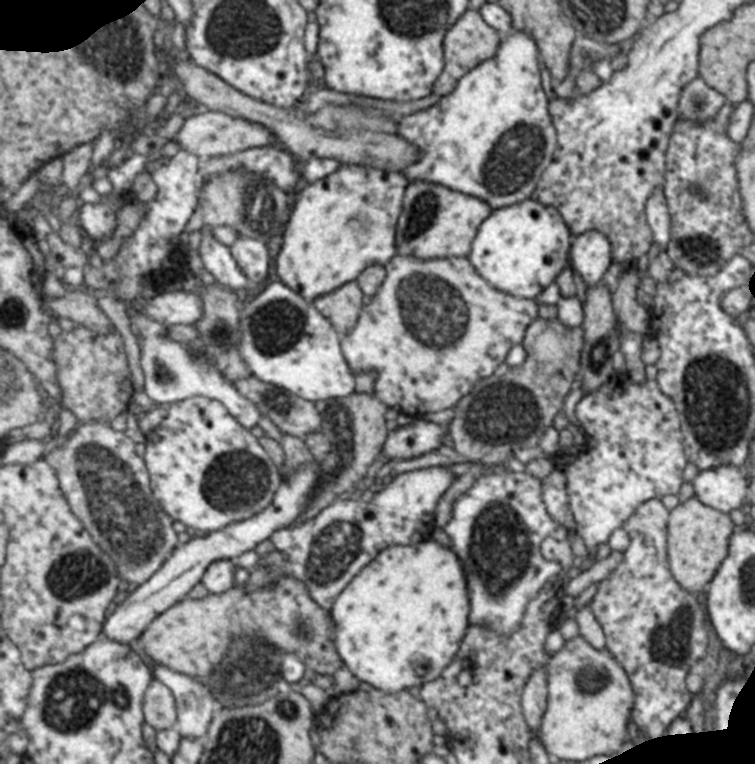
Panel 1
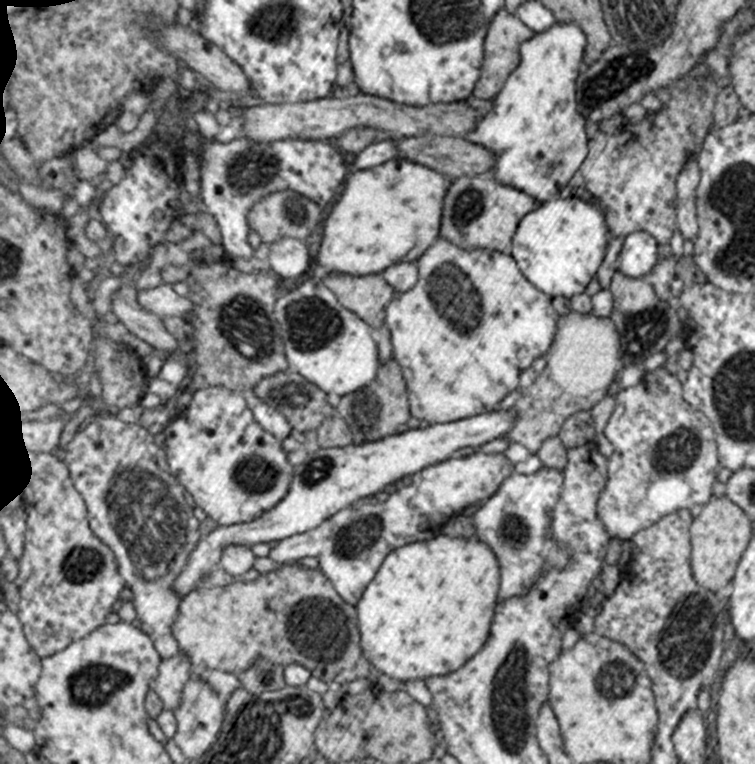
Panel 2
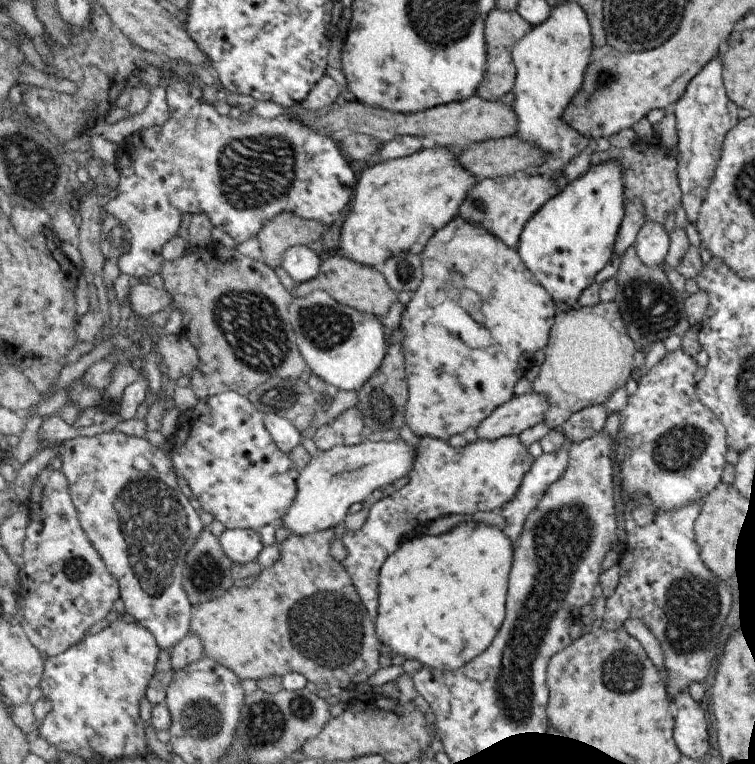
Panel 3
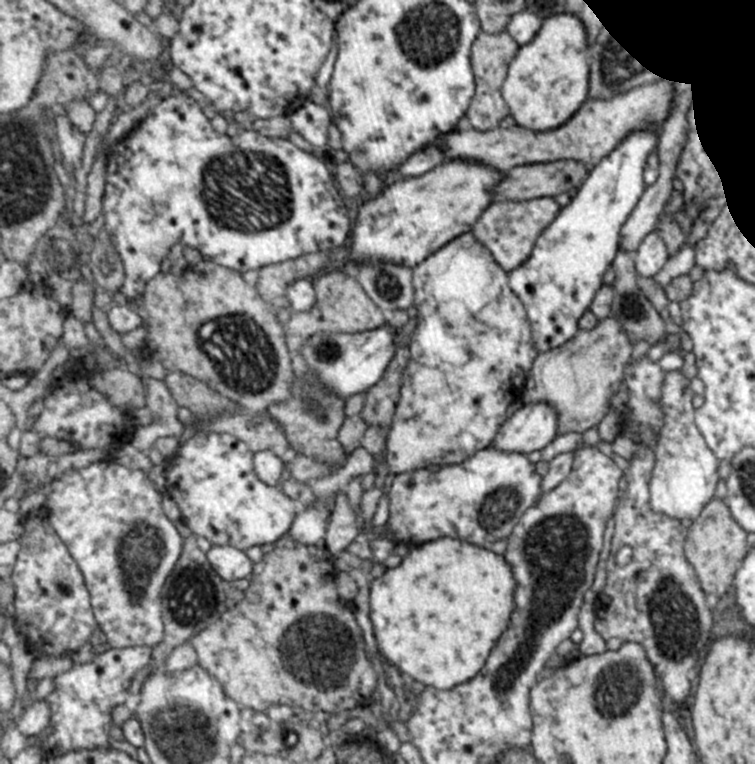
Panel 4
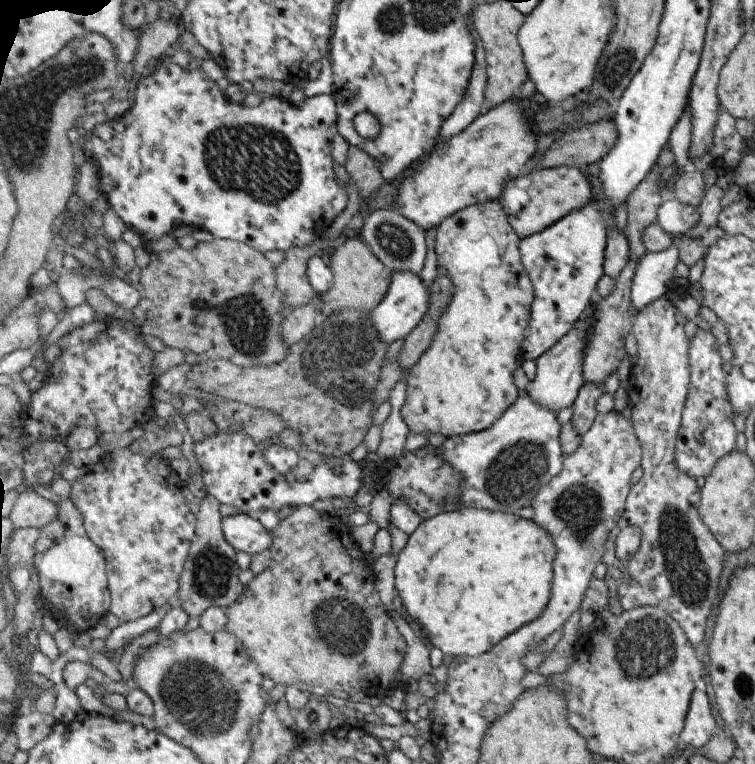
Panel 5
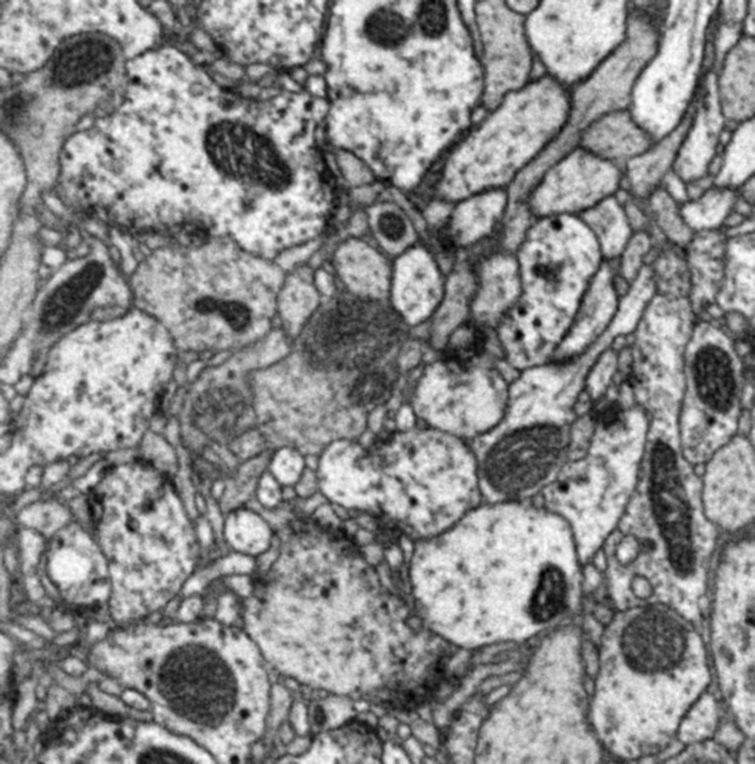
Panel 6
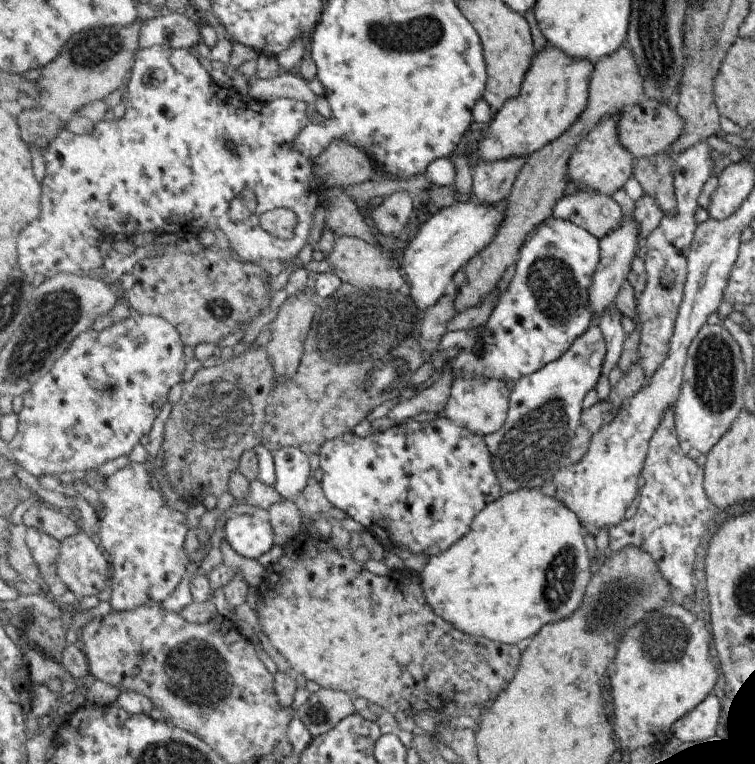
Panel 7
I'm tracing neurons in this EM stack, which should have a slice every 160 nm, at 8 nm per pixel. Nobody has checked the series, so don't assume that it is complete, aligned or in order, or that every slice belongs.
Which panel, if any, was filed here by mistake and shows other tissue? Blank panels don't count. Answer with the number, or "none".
none

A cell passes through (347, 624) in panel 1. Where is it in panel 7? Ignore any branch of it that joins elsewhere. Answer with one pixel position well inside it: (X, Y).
(525, 565)

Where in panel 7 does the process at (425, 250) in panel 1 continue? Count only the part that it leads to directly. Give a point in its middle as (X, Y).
(602, 163)

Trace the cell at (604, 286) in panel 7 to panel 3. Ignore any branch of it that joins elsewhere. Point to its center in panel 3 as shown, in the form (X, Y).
(521, 413)

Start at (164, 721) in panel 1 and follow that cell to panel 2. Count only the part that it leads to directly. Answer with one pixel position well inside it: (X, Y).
(176, 672)

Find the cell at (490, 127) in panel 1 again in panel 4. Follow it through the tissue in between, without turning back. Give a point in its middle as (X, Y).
(548, 84)

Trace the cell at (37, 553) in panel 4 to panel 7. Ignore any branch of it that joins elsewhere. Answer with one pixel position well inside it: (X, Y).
(83, 566)

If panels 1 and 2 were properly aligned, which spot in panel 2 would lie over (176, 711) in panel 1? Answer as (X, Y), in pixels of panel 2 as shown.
(183, 702)

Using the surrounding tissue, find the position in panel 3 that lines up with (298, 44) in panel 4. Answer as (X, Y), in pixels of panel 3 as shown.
(306, 19)

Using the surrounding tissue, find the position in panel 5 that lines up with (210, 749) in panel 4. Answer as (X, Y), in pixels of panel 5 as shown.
(227, 725)

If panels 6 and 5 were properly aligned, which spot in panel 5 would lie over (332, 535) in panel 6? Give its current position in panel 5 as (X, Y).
(332, 535)

